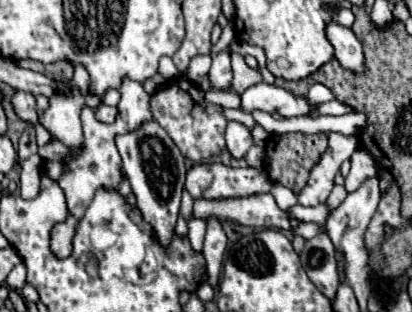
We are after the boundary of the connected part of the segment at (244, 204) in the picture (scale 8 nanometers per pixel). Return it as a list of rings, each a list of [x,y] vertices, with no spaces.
[[[260,193],[252,197],[232,197],[228,201],[204,201],[202,197],[194,201],[194,215],[208,219],[210,215],[218,217],[220,221],[230,219],[240,225],[260,227],[260,229],[282,229],[292,231],[300,221],[288,217],[282,211],[270,193]]]

